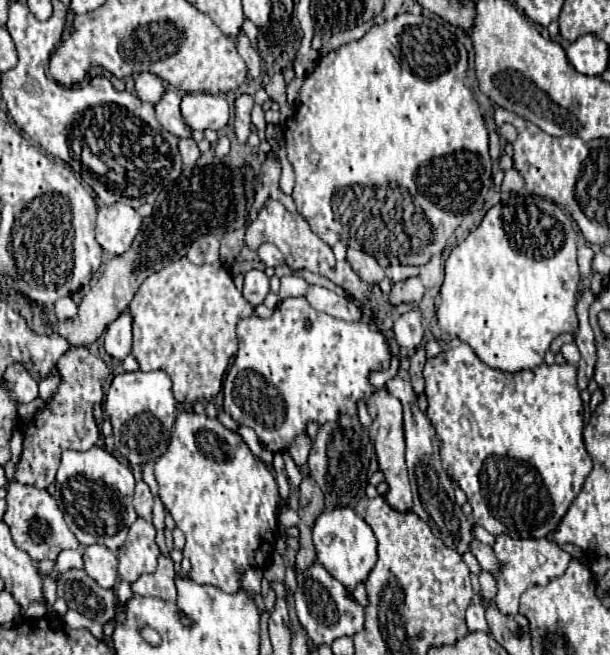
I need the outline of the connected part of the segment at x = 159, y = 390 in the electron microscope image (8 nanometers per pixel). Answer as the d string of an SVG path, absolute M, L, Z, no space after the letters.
M134 371L116 375L106 391L104 409L114 427L116 449L132 465L156 461L166 451L176 419L176 399L172 397L172 381L164 375L164 371Z

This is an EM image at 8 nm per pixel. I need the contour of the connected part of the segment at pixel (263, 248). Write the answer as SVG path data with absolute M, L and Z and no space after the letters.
M272 243L260 245L258 255L260 255L262 263L266 263L268 267L280 267L280 265L284 265L284 255L280 253L278 247L272 247Z

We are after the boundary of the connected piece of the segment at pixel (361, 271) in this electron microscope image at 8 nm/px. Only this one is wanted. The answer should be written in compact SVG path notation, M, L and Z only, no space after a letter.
M348 249L348 263L356 271L356 275L368 285L378 285L384 279L384 269L376 263L374 257L364 251Z

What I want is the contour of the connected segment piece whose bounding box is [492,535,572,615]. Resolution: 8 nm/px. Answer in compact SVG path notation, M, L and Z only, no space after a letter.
M500 535L492 549L502 563L502 571L494 577L498 583L496 605L504 615L516 615L522 593L530 589L534 583L544 585L548 583L548 579L562 575L572 559L566 551L562 551L556 543L548 539L508 539L508 535Z

